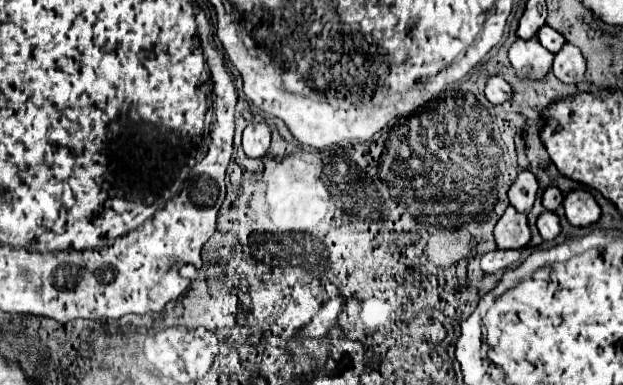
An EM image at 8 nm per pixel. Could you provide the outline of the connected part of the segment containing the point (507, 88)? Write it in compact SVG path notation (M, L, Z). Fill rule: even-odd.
M491 77L485 87L485 95L493 105L503 105L515 97L513 87L503 77Z

